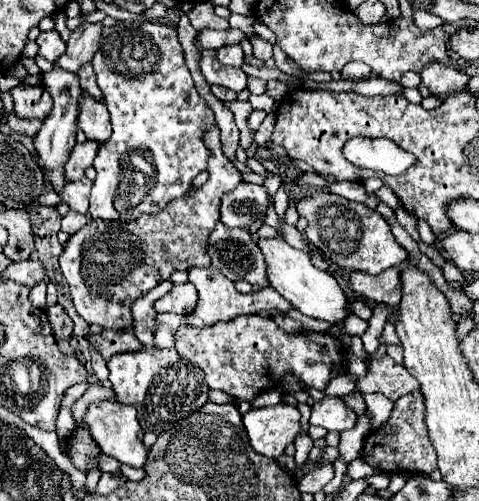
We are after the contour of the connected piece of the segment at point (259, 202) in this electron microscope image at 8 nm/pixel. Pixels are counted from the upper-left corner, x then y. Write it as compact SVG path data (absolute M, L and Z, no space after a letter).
M239 184L239 188L221 196L221 222L227 228L247 228L255 222L255 216L267 212L269 194L261 184Z

